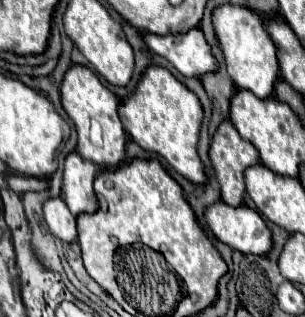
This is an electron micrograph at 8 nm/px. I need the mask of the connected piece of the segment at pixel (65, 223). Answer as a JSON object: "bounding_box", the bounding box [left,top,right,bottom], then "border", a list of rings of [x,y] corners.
{"bounding_box":[43,198,77,242],"border":[[[49,198],[43,204],[43,212],[45,212],[45,222],[53,236],[57,236],[63,242],[77,240],[75,216],[69,212],[63,198]]]}

